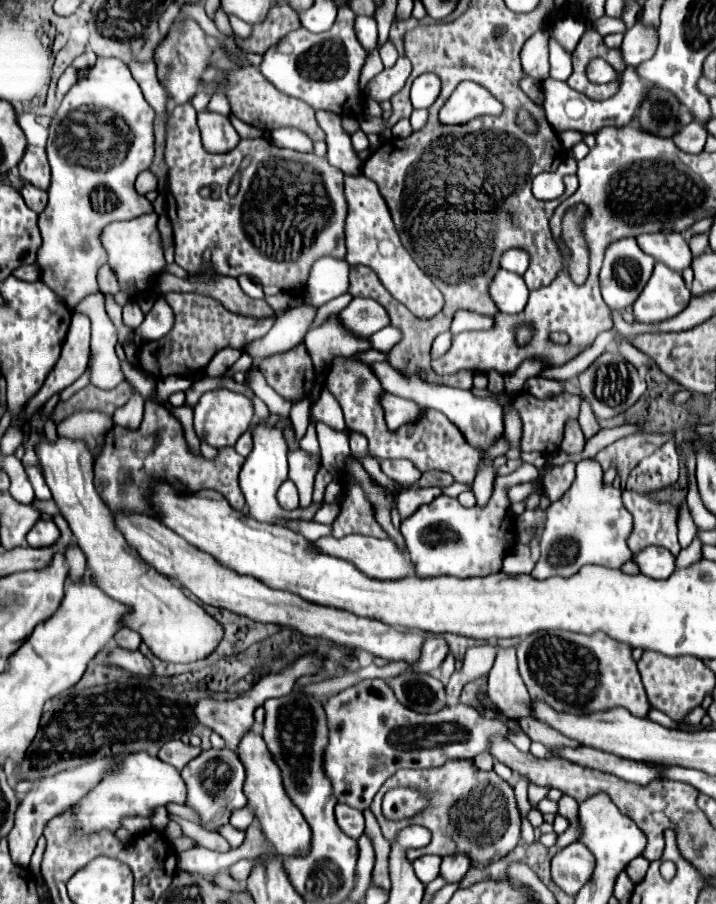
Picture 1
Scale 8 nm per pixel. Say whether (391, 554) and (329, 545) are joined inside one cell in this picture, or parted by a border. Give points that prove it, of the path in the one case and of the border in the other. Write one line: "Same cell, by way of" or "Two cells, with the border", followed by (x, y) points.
Same cell, by way of (360, 555)

